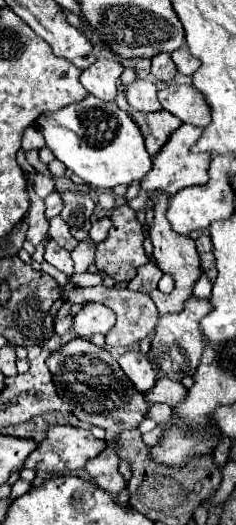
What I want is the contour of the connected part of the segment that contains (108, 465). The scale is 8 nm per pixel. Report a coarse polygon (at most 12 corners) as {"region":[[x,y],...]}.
{"region":[[113,441],[87,461],[85,473],[113,495],[127,485]]}

